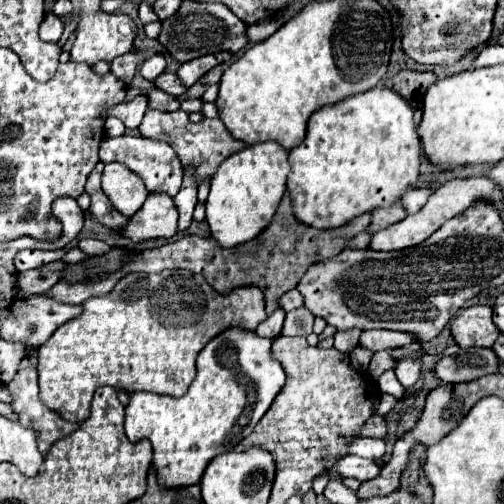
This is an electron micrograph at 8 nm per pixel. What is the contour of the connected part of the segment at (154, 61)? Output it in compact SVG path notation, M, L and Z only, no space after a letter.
M156 54L156 56L148 58L148 60L140 66L140 72L142 72L142 76L144 76L146 80L154 82L154 80L164 72L164 68L166 68L166 60L164 60L164 56Z

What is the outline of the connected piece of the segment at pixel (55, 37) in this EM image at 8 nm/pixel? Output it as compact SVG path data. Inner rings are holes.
M48 14L40 24L40 38L44 42L58 42L64 30L64 22L56 14Z

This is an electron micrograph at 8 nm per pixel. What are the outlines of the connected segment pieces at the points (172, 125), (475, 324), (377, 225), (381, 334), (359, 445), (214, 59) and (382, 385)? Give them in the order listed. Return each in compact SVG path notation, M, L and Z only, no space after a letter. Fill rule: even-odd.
M146 110L144 120L138 128L142 132L144 138L154 138L154 140L166 140L174 150L181 161L183 170L192 166L195 169L196 183L200 185L205 179L211 180L219 165L232 154L244 150L244 142L234 140L230 136L230 132L226 130L226 126L222 124L220 118L208 120L202 118L202 122L194 124L188 120L188 114L184 110L176 110L176 112L154 112L154 110Z
M470 306L460 312L452 322L452 336L460 348L468 346L484 346L492 348L500 330L492 322L492 308L490 306Z
M396 202L396 204L390 206L390 208L374 210L374 212L372 212L372 222L370 222L370 226L368 226L368 232L378 232L378 230L382 230L382 228L388 228L390 224L400 222L402 218L406 218L406 210L402 208L400 202Z
M366 330L360 334L360 346L368 348L370 352L380 352L388 348L400 348L414 342L410 334L404 332L390 332L390 330Z
M358 437L352 442L350 452L370 460L380 460L384 456L384 440L378 442L378 438Z
M216 52L216 54L208 54L208 56L200 56L200 58L194 58L194 60L188 60L184 62L180 68L178 68L178 76L182 80L182 84L186 88L190 88L194 82L198 82L208 70L212 70L214 66L222 64L222 62L228 62L232 58L230 52Z
M388 370L388 372L384 372L378 380L378 388L380 388L380 392L388 392L388 394L392 394L392 396L396 396L396 400L401 400L402 396L404 396L404 388L402 388L402 384L396 380L396 376L394 376L394 370Z

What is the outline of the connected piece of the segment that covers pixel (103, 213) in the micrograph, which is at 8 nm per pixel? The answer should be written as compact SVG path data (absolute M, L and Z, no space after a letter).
M98 162L96 168L92 170L92 174L88 176L88 184L86 184L86 194L90 196L92 204L90 204L90 212L94 216L94 220L98 220L102 226L110 228L110 230L120 230L122 226L128 224L128 218L118 214L114 210L114 206L108 202L106 194L100 188L100 176L102 176L102 168L104 164Z

